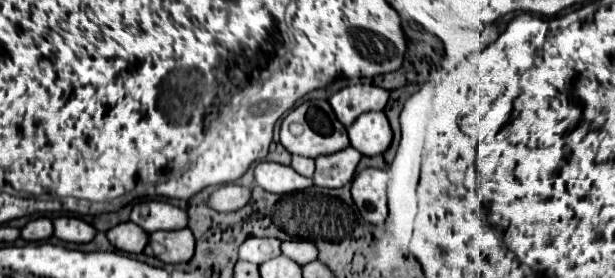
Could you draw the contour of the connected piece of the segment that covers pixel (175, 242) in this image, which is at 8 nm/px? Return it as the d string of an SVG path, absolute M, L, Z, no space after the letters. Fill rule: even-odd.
M189 228L173 230L173 232L151 232L149 242L145 246L147 256L157 256L163 262L189 262L193 256L195 240Z

